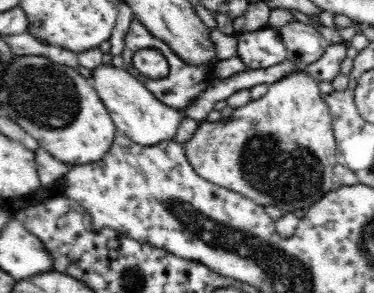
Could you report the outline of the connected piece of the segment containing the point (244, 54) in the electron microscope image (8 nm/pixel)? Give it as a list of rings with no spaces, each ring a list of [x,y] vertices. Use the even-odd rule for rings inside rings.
[[[271,27],[253,32],[239,32],[238,49],[234,53],[252,70],[268,69],[288,59],[283,39]]]

